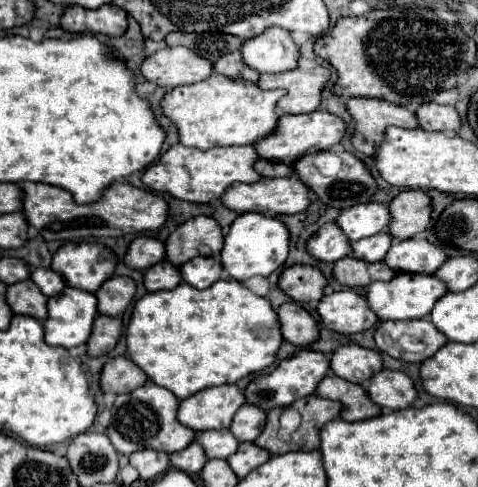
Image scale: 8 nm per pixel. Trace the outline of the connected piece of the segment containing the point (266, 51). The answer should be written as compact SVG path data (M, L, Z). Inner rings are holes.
M273 27L259 37L243 43L243 61L257 69L259 73L283 73L299 65L299 45L293 41L291 33Z

